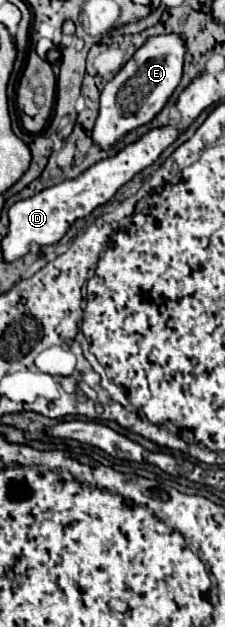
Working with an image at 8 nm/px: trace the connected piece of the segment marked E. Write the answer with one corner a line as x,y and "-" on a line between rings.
176,34
152,36
142,48
124,64
124,68
104,86
100,96
100,112
94,124
92,142
100,150
110,150
128,132
152,122
166,106
168,98
176,90
182,78
184,42

